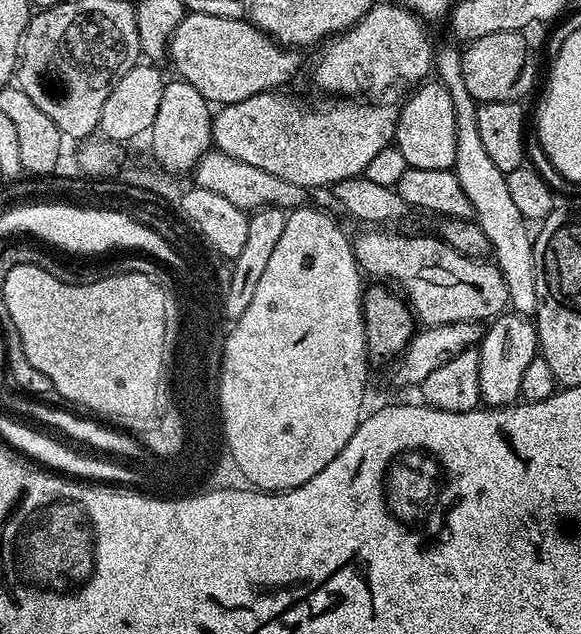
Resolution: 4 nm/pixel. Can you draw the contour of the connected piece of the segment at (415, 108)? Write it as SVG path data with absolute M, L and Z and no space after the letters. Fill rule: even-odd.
M438 80L417 85L408 103L396 115L394 145L401 150L407 167L451 170L456 155L456 113L450 92Z

